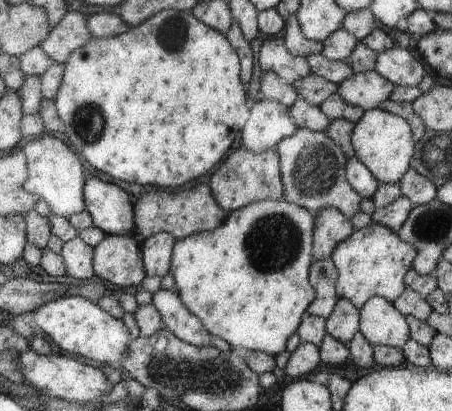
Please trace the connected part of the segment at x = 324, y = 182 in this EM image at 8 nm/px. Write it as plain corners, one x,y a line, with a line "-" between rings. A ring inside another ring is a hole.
298,129
274,147
281,154
280,170
285,170
285,201
304,207
314,215
325,208
337,208
350,219
361,212
362,197
348,183
348,158
326,132

